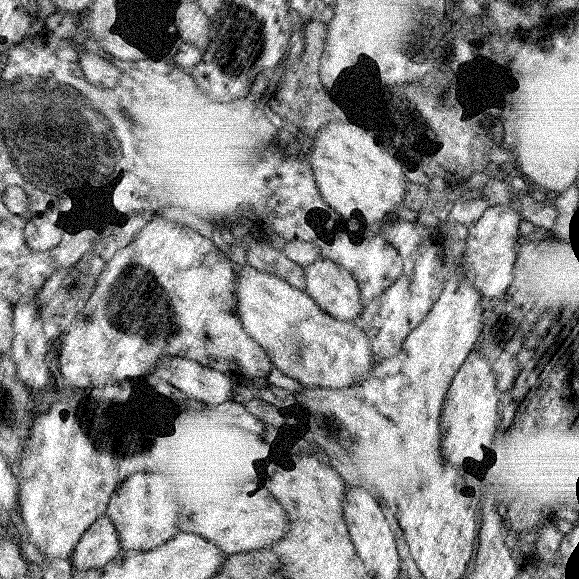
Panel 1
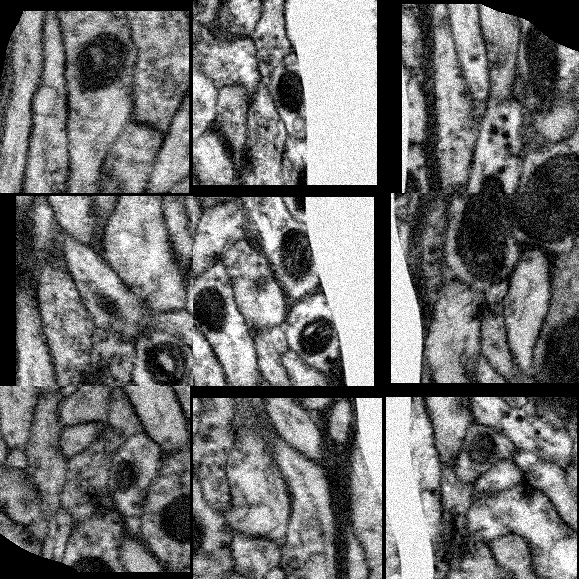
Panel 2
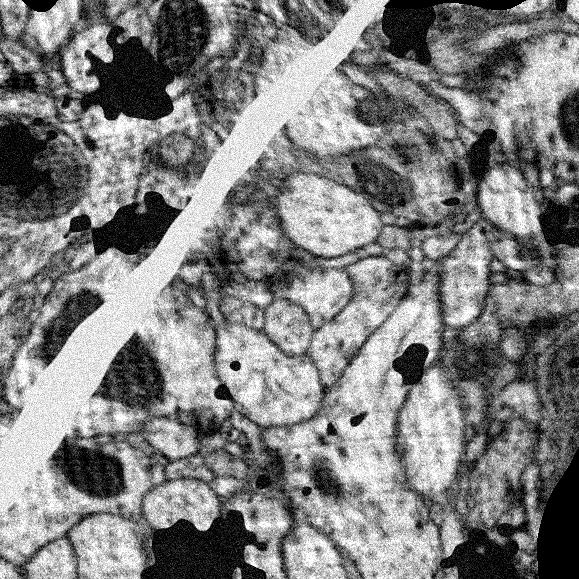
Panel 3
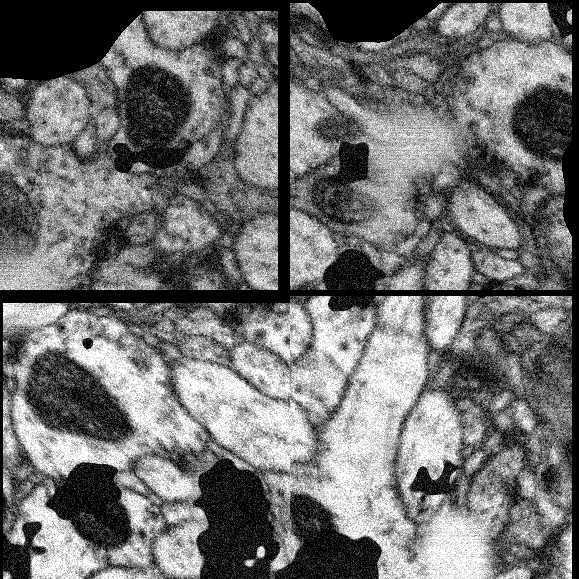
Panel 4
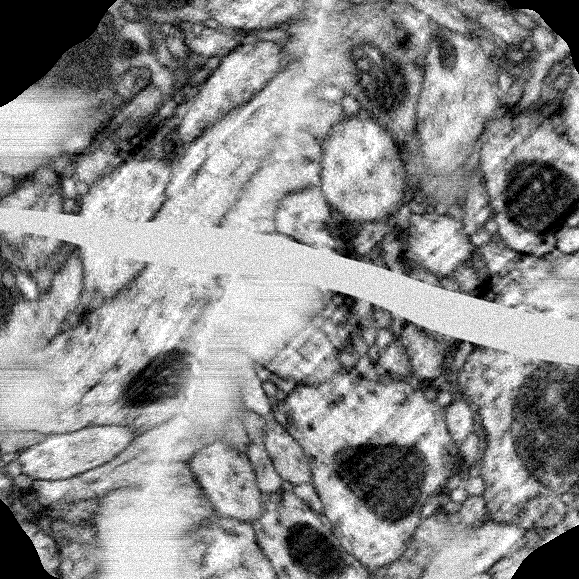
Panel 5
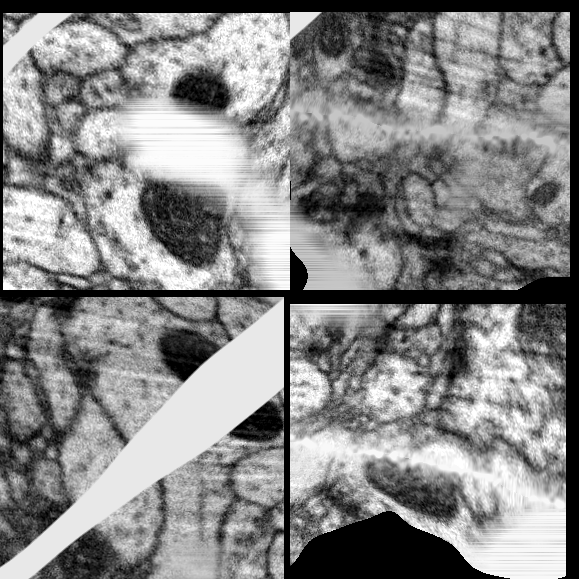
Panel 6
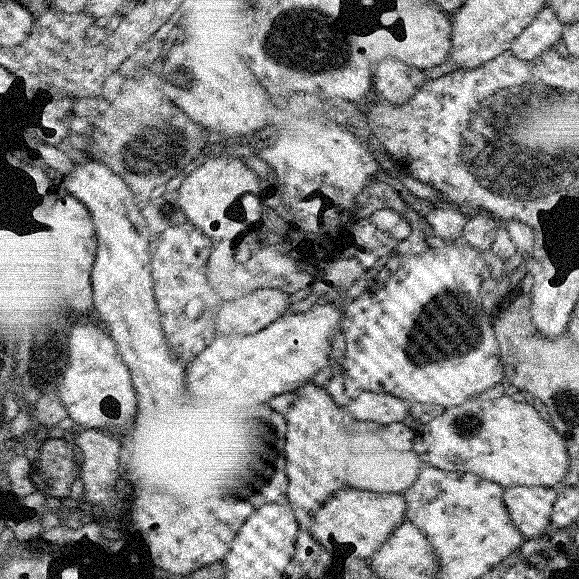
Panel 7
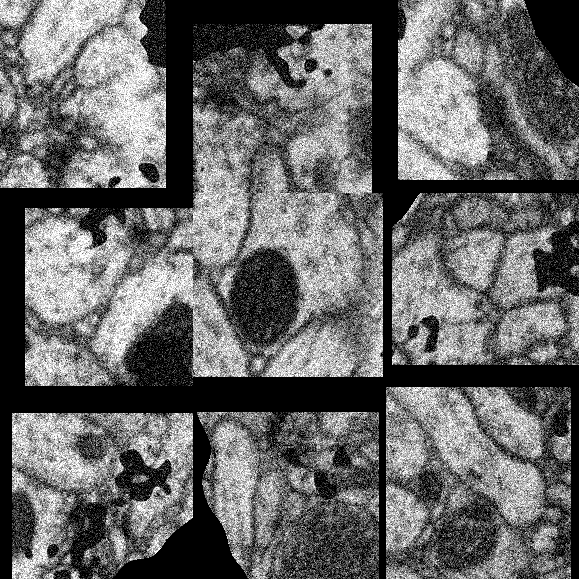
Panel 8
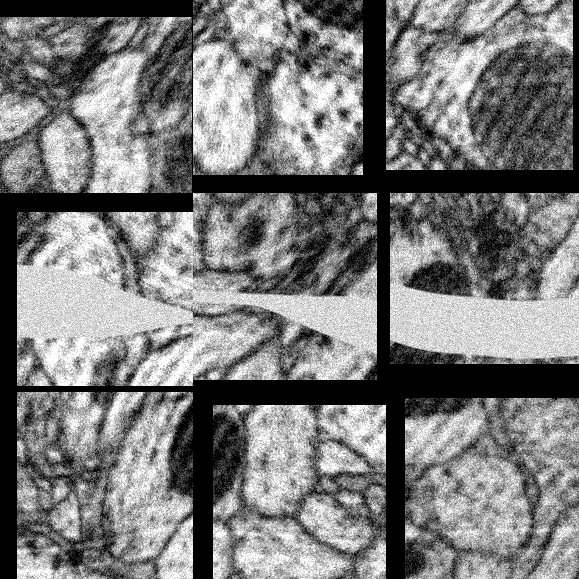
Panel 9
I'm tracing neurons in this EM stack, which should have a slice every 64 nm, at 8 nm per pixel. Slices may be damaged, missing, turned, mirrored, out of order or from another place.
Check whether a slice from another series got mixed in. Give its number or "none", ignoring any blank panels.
2

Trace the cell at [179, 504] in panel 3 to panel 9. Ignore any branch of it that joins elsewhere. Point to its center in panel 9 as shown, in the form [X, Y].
[328, 520]

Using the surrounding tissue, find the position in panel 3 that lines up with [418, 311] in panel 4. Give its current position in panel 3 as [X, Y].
[446, 287]

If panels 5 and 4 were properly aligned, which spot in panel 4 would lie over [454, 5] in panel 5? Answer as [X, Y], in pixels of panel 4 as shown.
[359, 102]

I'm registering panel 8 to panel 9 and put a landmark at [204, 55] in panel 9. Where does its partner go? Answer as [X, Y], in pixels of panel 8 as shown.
[413, 529]

